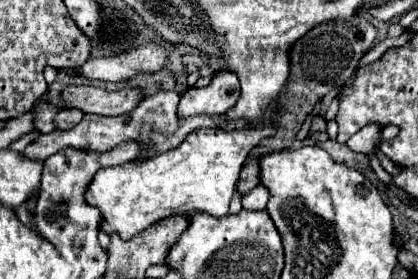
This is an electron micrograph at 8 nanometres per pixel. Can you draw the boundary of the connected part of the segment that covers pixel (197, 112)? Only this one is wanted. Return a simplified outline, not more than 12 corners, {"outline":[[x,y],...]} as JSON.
{"outline":[[217,72],[209,86],[181,94],[177,114],[211,116],[229,110],[239,80]]}

